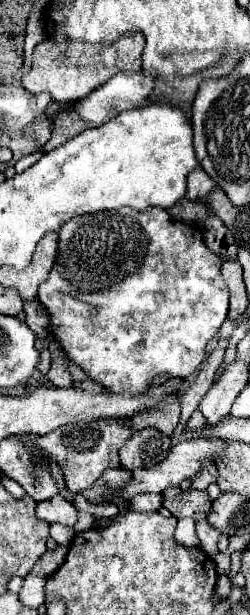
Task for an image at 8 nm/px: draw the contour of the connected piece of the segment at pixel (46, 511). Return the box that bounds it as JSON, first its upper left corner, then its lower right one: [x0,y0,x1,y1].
[36,494,78,528]

